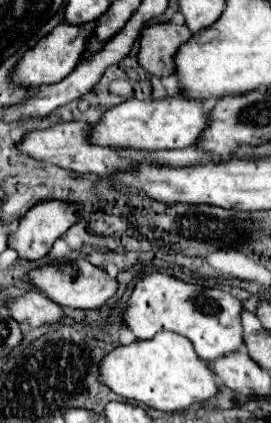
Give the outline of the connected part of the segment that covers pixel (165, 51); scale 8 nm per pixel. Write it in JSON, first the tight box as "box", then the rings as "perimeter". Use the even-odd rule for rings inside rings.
{"box":[136,22,192,76],"perimeter":[[[156,22],[142,30],[140,50],[136,54],[138,64],[154,76],[170,76],[174,72],[172,56],[192,32],[184,24]]]}

